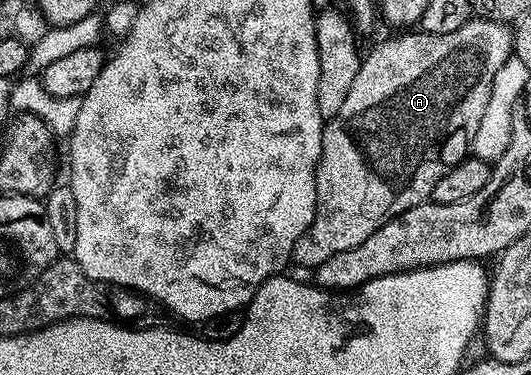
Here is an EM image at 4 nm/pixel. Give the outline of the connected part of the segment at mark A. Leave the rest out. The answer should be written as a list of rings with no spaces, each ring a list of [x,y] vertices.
[[[472,17],[461,29],[453,33],[441,33],[440,35],[405,35],[409,33],[399,33],[396,39],[387,39],[384,43],[379,43],[371,52],[362,56],[359,72],[353,80],[353,85],[349,89],[349,97],[345,97],[345,105],[341,105],[341,113],[337,117],[326,120],[323,129],[323,140],[321,141],[321,157],[315,170],[315,216],[309,225],[307,232],[299,238],[295,246],[293,256],[294,262],[300,263],[303,267],[314,269],[320,267],[333,253],[345,253],[345,249],[353,249],[365,241],[365,237],[370,237],[374,231],[381,229],[383,223],[393,221],[405,209],[413,209],[417,205],[428,202],[433,193],[433,185],[449,173],[453,165],[457,165],[463,159],[468,158],[473,141],[473,133],[477,133],[477,125],[481,125],[481,117],[485,113],[485,105],[489,105],[489,93],[493,89],[493,77],[501,65],[505,65],[507,59],[512,58],[515,46],[515,37],[512,28],[505,23],[498,23],[492,19],[482,17]]]

